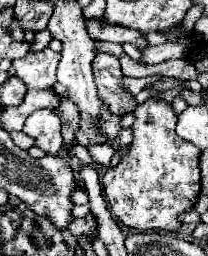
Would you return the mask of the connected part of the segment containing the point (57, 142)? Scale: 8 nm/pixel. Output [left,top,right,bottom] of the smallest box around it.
[23,110,61,154]

